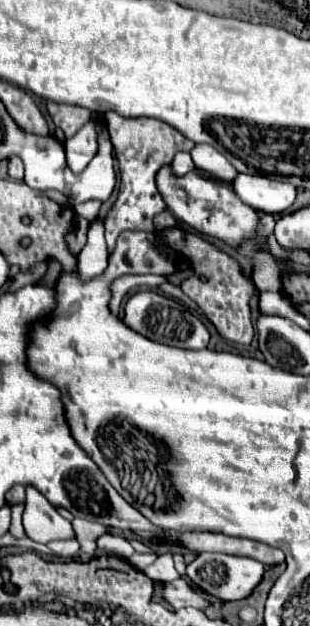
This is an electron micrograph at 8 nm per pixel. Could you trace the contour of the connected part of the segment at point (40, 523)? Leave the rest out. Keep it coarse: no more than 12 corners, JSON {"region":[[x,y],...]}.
{"region":[[26,487],[22,523],[36,543],[74,537],[70,521]]}

